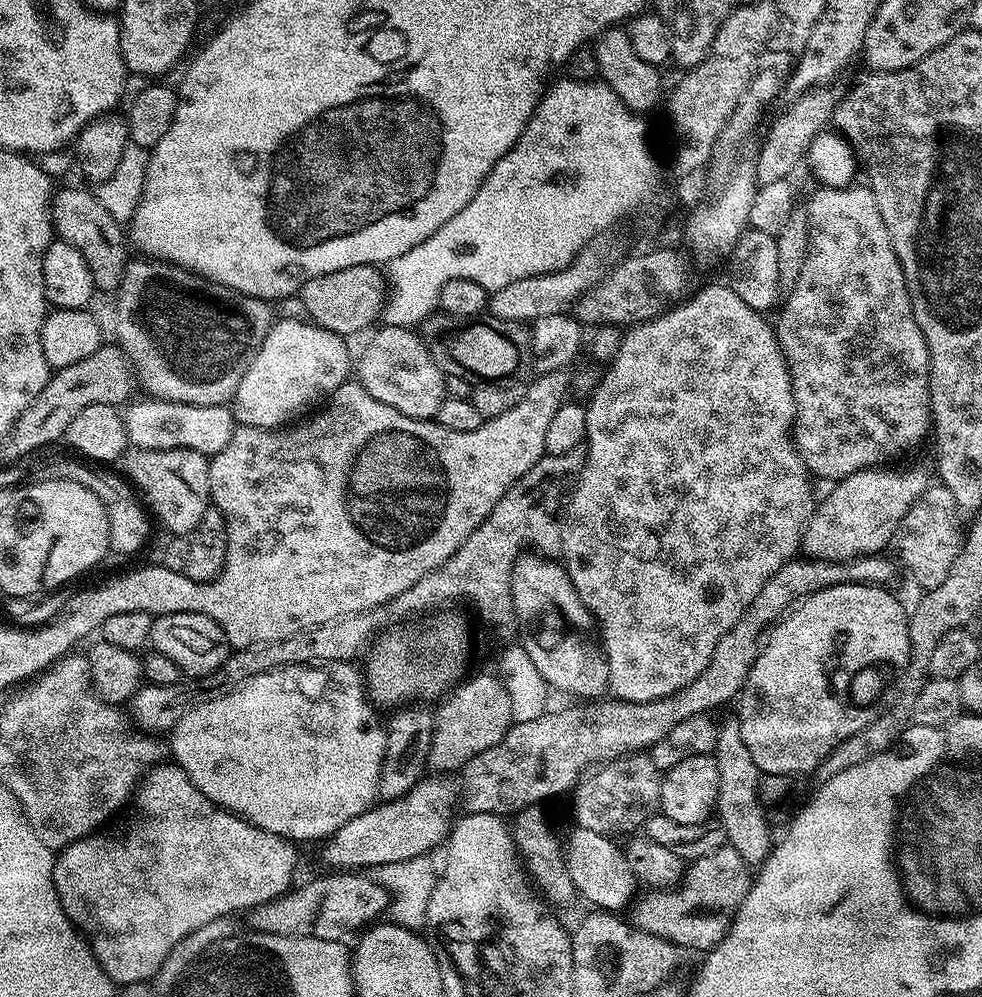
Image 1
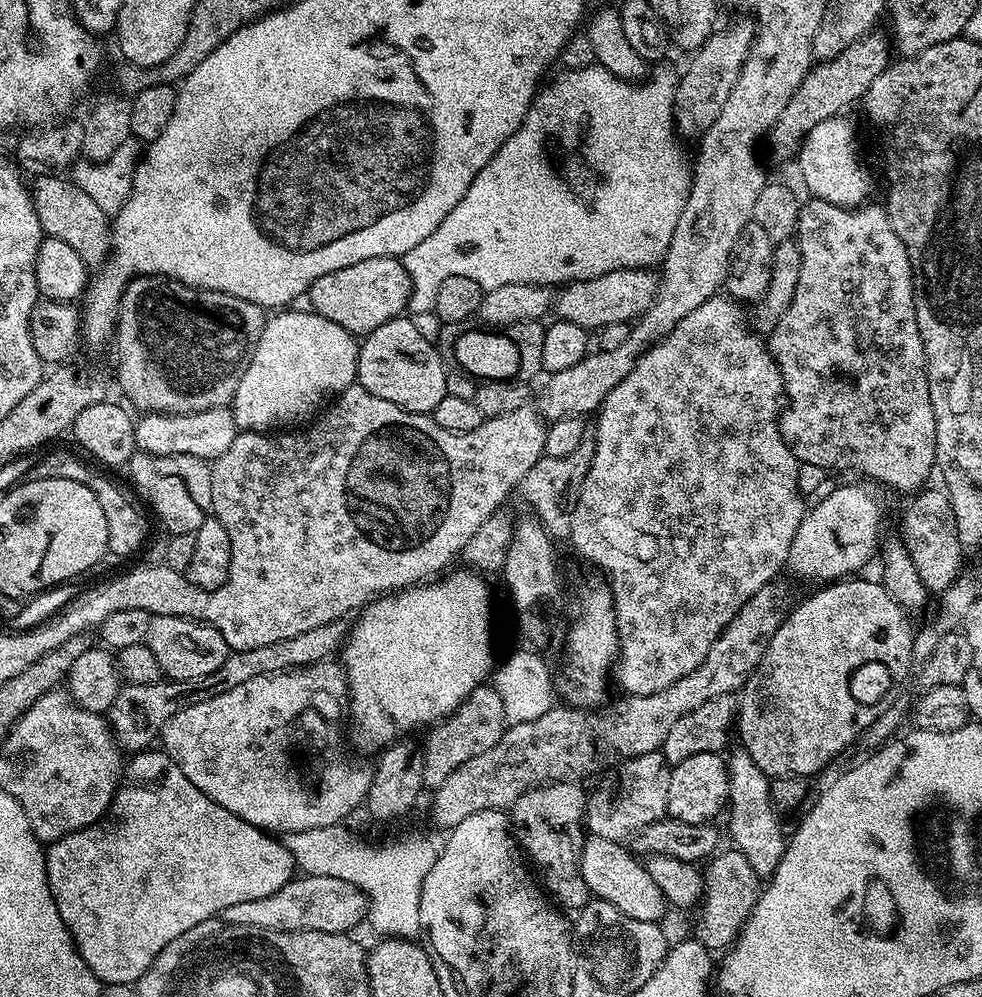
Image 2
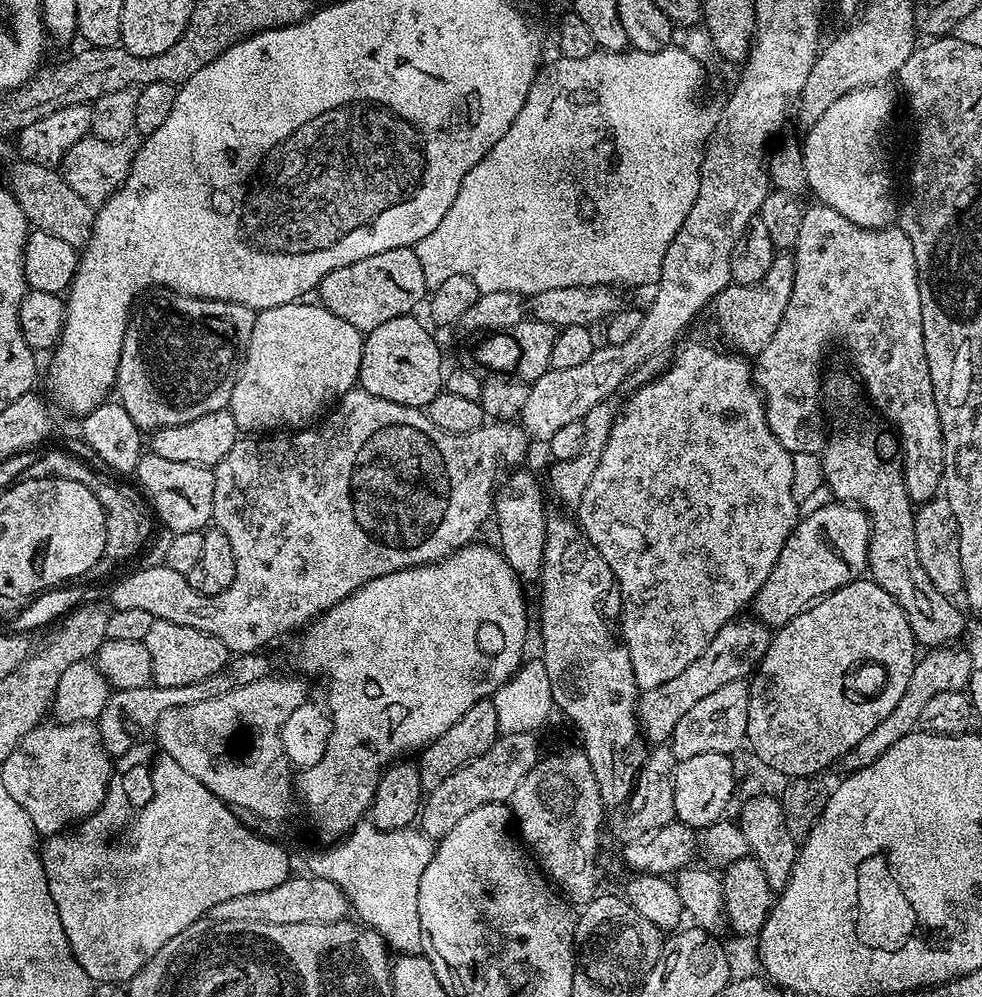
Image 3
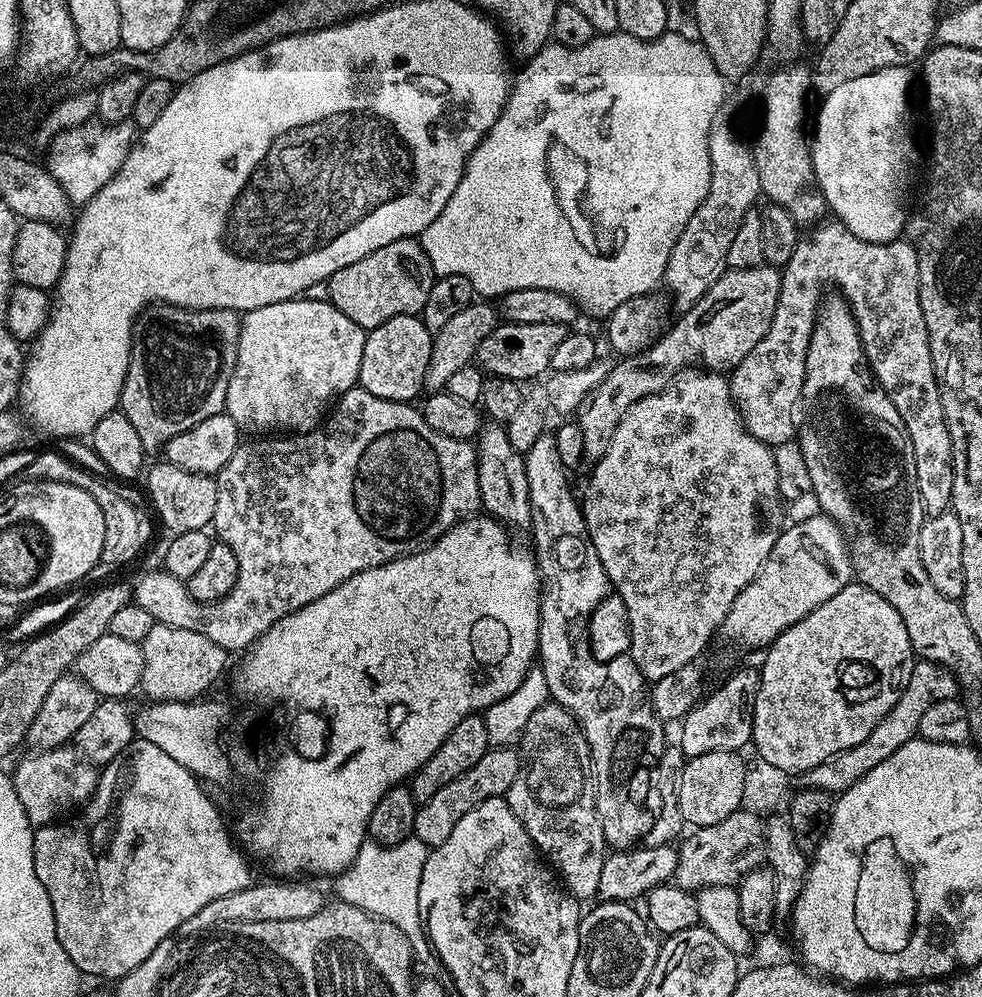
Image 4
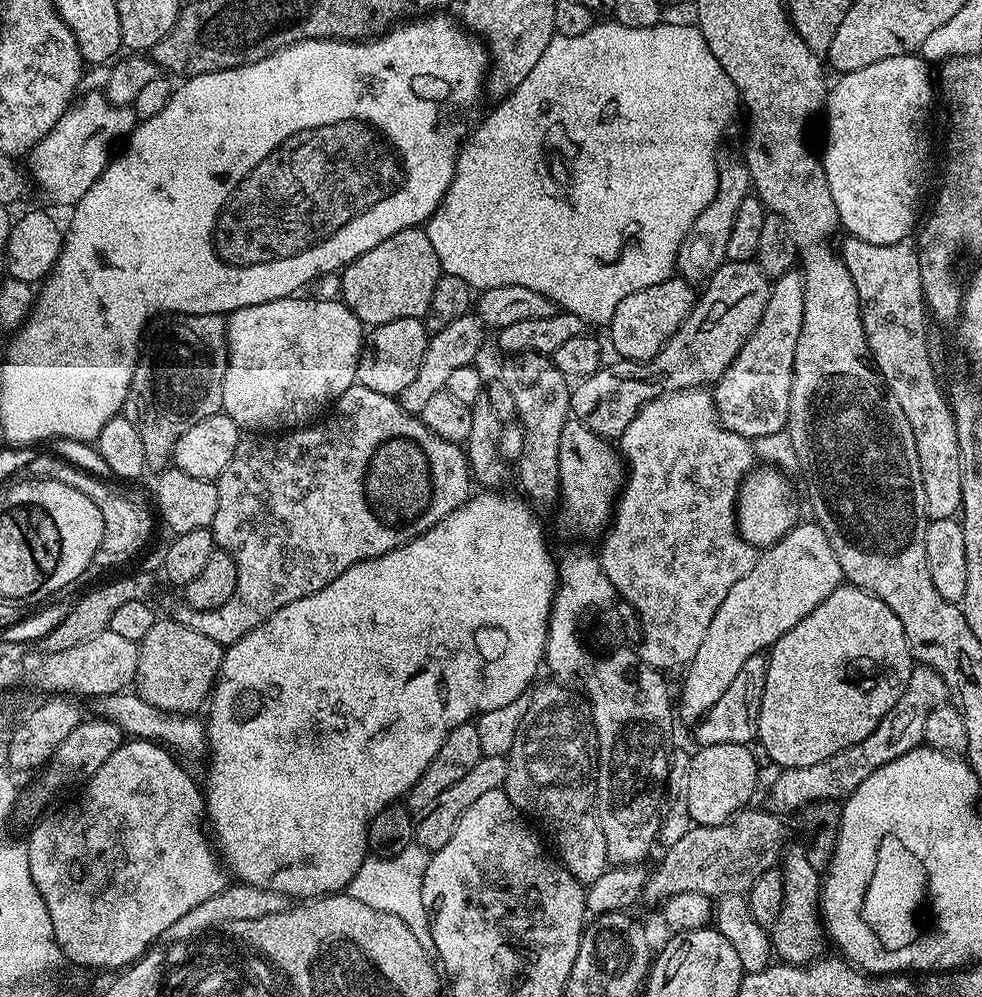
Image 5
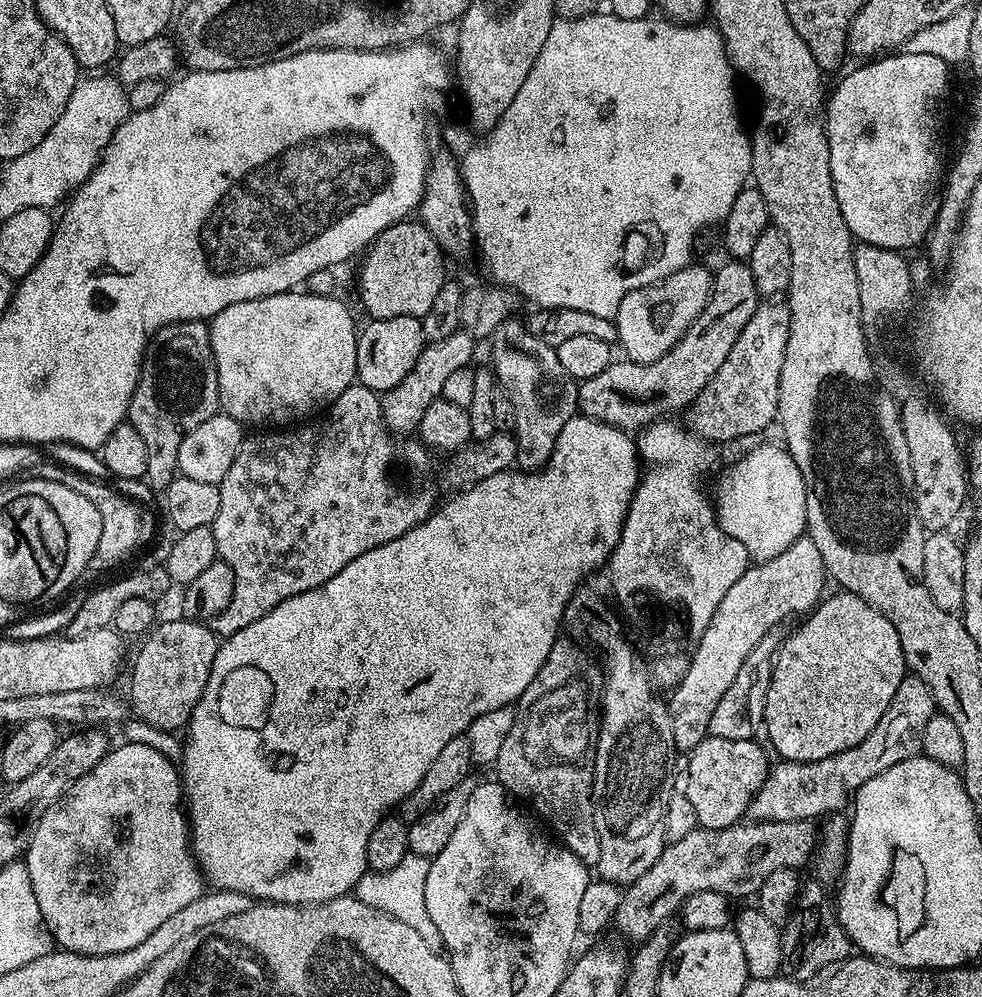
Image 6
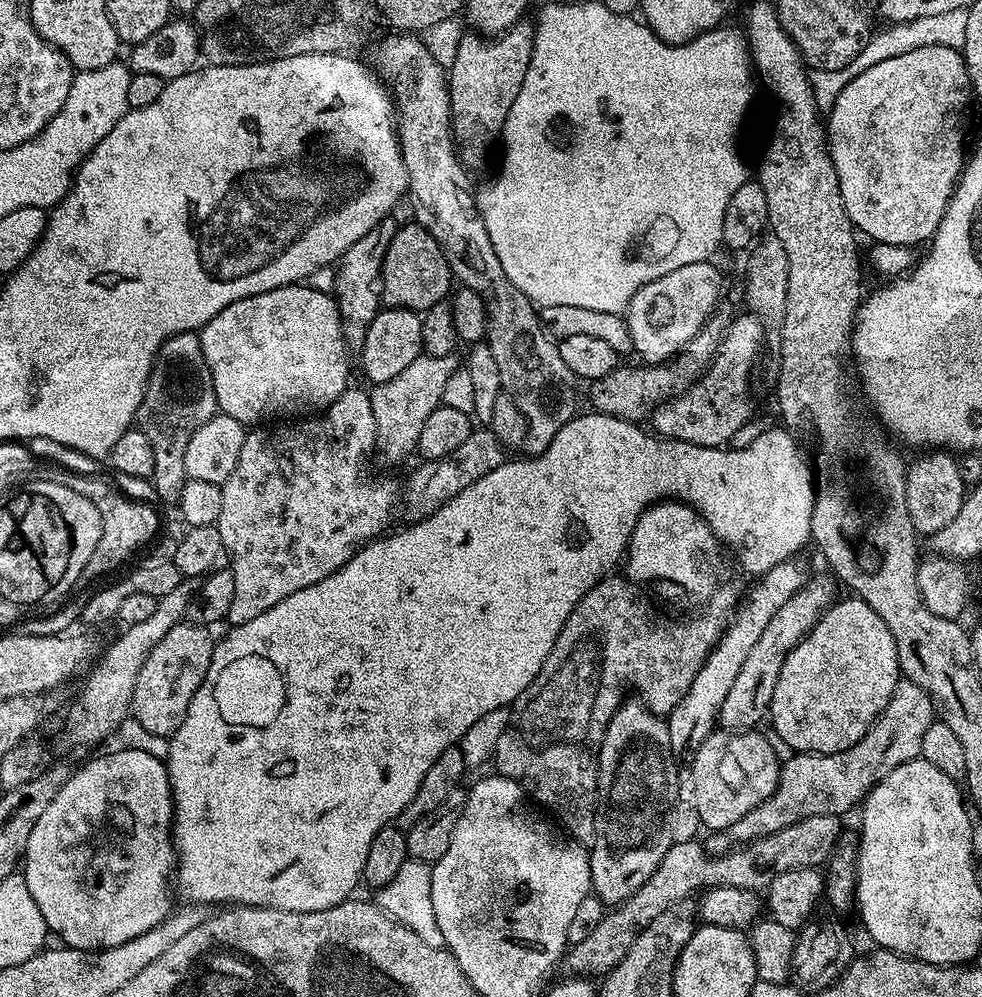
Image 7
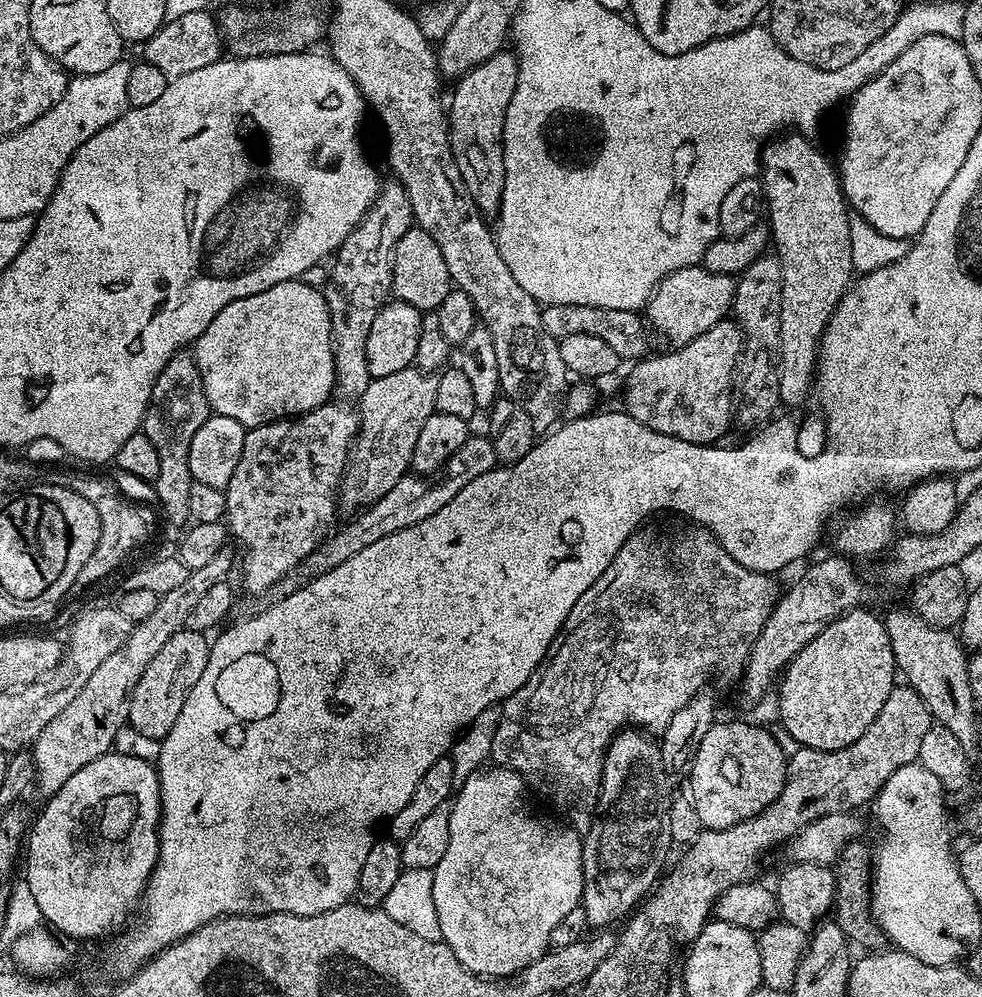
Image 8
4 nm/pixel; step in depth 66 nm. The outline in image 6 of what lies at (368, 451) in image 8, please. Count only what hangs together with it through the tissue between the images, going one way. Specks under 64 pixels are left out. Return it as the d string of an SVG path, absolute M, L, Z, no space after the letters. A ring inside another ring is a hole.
M466 331L450 334L450 338L442 338L442 342L428 344L422 350L418 362L414 362L414 370L398 382L390 391L383 393L382 407L384 410L384 422L389 429L396 434L412 434L419 429L422 422L422 414L426 414L430 402L442 397L442 385L446 378L454 370L462 370L473 363L472 355L476 352L477 341Z

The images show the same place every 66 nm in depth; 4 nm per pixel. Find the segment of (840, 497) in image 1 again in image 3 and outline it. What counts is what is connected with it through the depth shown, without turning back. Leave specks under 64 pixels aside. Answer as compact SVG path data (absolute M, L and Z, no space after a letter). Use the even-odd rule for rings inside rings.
M831 502L813 508L786 538L770 578L758 590L754 601L755 619L773 629L790 623L817 600L829 596L843 584L859 580L868 566L868 513L843 502Z

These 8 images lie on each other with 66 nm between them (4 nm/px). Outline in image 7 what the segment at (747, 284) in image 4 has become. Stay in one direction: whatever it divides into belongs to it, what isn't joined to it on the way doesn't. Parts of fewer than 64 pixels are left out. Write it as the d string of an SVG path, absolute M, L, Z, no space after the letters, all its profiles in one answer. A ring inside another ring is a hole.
M717 310L704 323L702 330L694 334L687 349L675 358L662 364L639 366L640 368L617 366L610 374L606 374L606 378L591 381L591 407L608 416L620 416L624 420L633 422L643 421L643 416L644 419L649 417L657 404L667 402L673 396L680 396L693 382L700 379L701 372L705 372L708 364L715 358L720 339L724 337L724 331L728 329L733 319L733 313Z

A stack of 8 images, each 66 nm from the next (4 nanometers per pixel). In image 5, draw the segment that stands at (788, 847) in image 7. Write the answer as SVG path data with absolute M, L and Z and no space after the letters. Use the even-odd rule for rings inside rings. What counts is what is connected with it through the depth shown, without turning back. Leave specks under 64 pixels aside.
M768 810L748 811L737 812L726 824L701 824L689 828L674 846L666 849L660 865L648 872L643 899L660 906L674 894L697 892L719 898L747 893L759 876L781 863L786 848L784 824L780 821L783 819L779 815Z

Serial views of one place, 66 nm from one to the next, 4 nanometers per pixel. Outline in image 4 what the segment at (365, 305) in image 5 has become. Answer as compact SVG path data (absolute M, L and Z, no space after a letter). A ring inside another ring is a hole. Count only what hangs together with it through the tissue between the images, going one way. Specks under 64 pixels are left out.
M405 238L382 246L382 250L374 250L374 254L366 254L366 258L358 258L358 262L350 266L342 266L342 270L326 281L326 299L342 310L350 322L358 322L360 328L371 330L390 318L420 316L433 279L430 258L426 258L426 250L419 239Z

